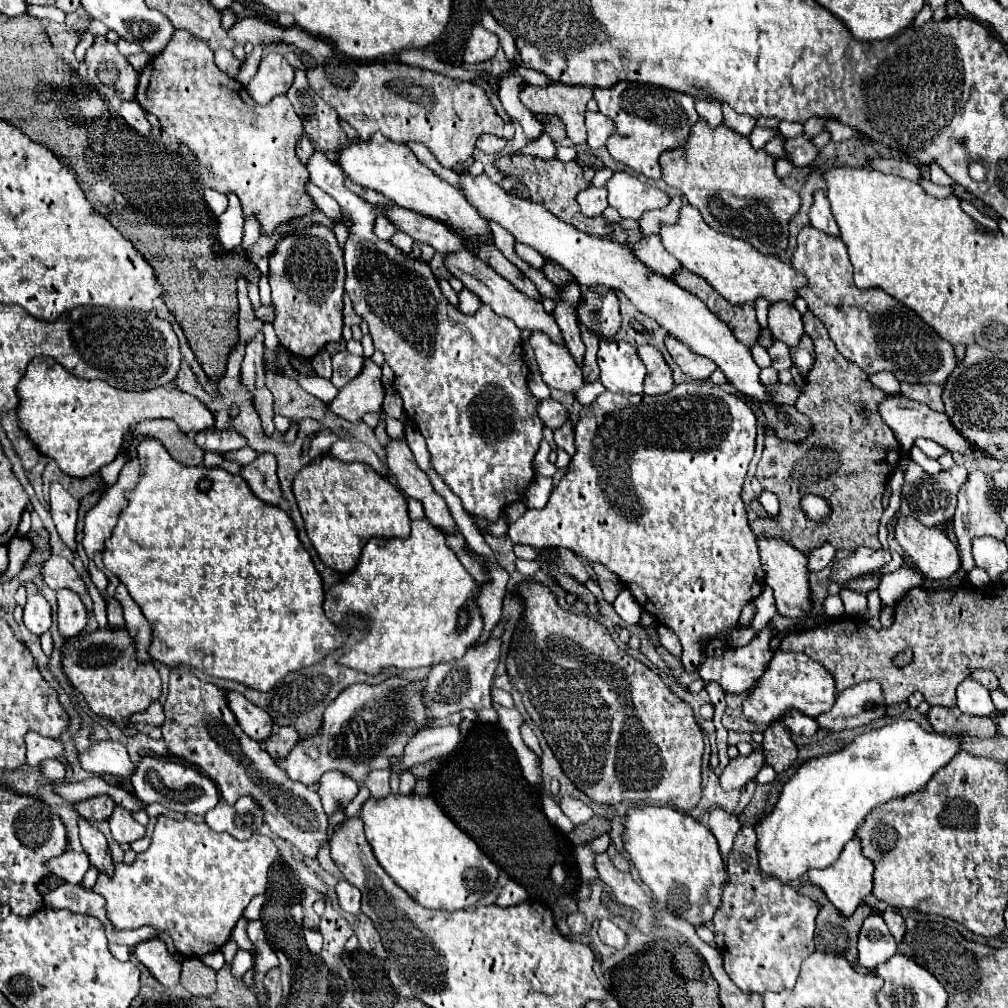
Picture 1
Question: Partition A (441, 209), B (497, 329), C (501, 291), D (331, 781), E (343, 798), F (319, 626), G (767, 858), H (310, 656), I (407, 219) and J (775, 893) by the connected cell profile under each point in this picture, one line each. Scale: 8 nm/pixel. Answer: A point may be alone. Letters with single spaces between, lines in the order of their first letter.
A
B
C
D E
F H
G
I
J

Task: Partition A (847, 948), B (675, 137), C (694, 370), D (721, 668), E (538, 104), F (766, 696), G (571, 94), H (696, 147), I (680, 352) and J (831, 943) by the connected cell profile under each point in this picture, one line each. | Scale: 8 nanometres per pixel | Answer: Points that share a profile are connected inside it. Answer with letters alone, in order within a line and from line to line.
A J
B
C I
D
E G
F
H

